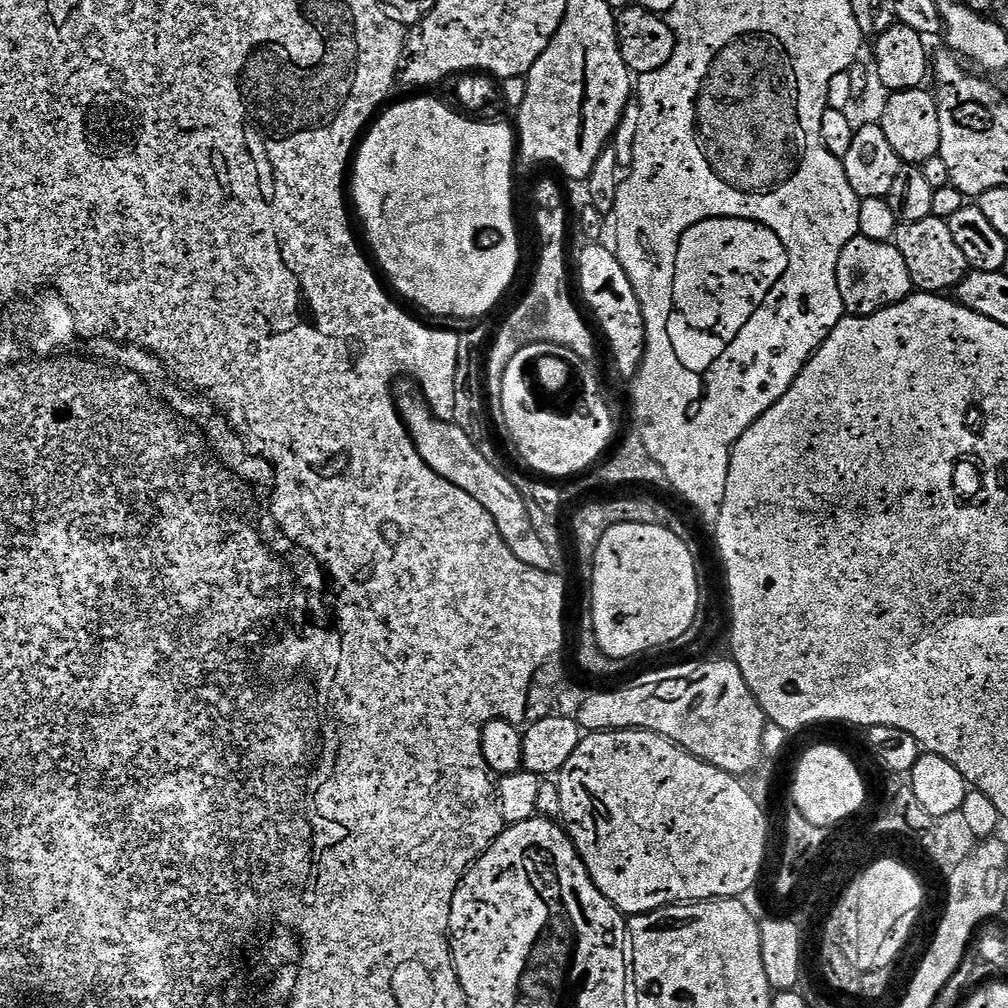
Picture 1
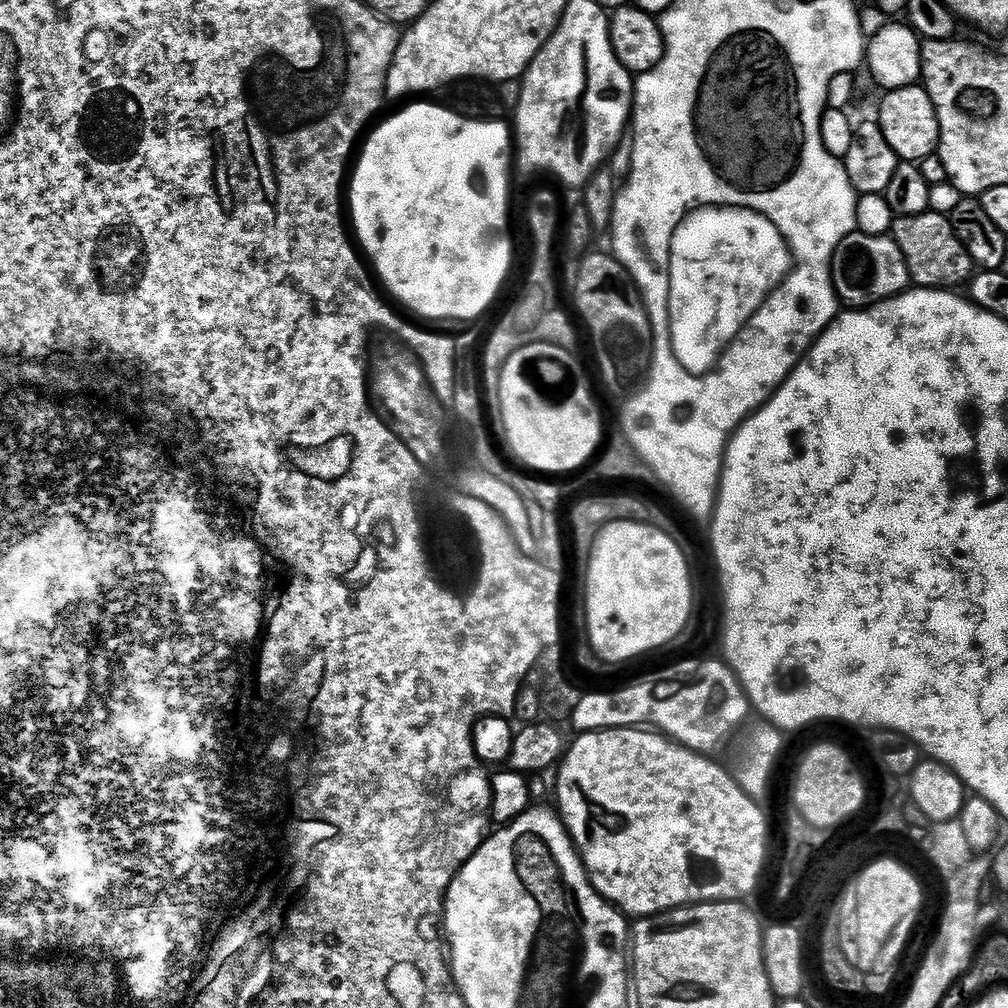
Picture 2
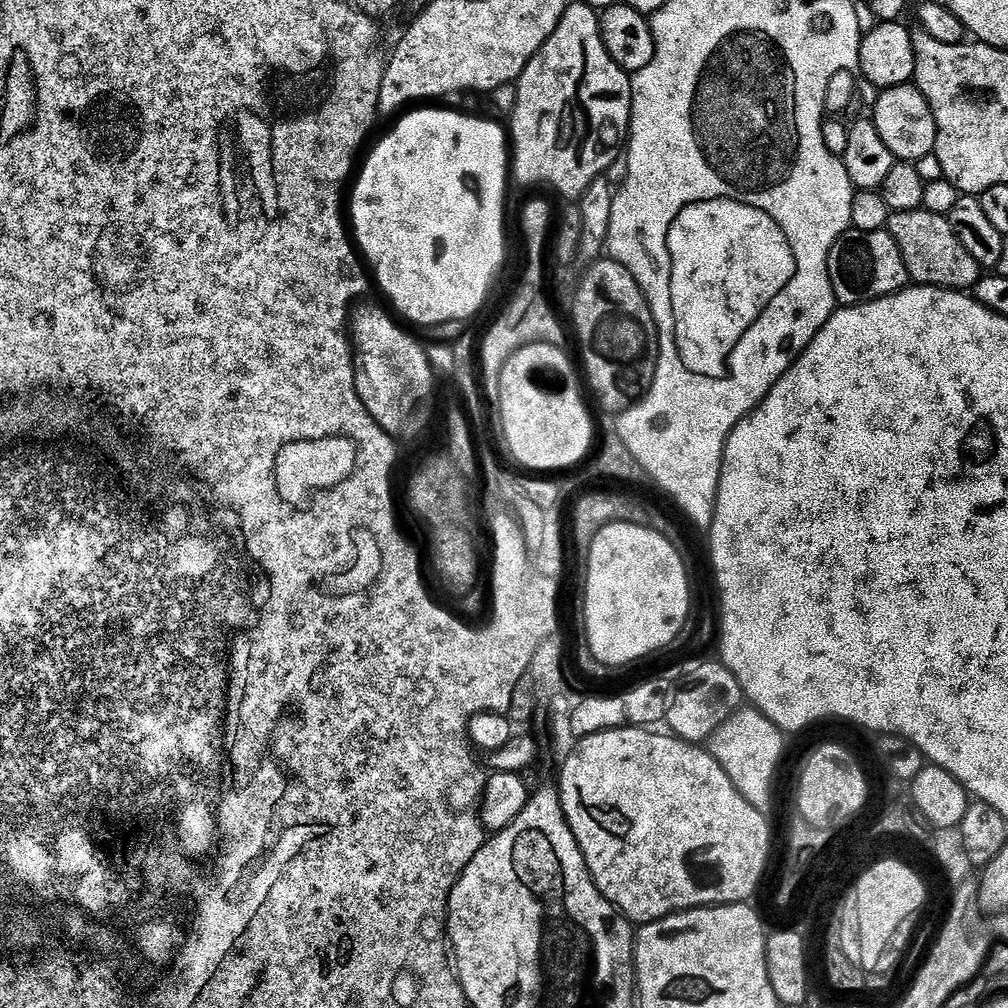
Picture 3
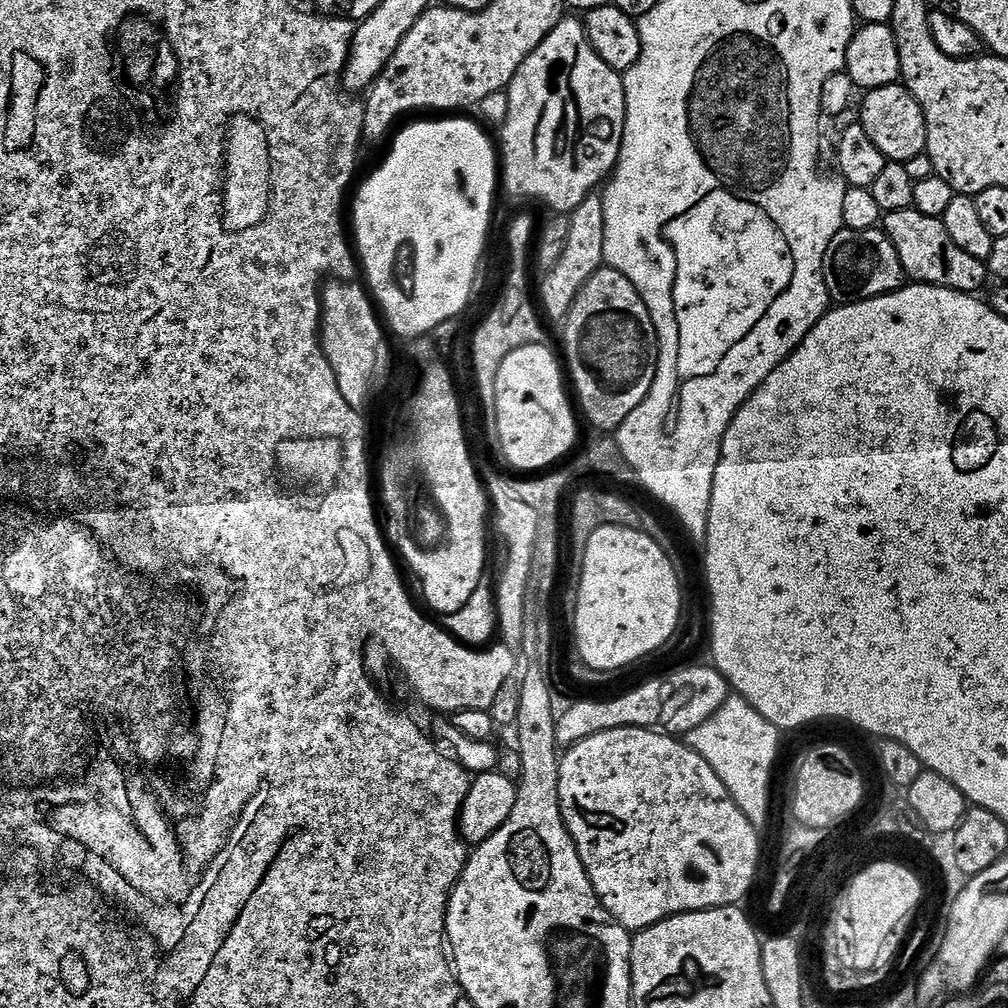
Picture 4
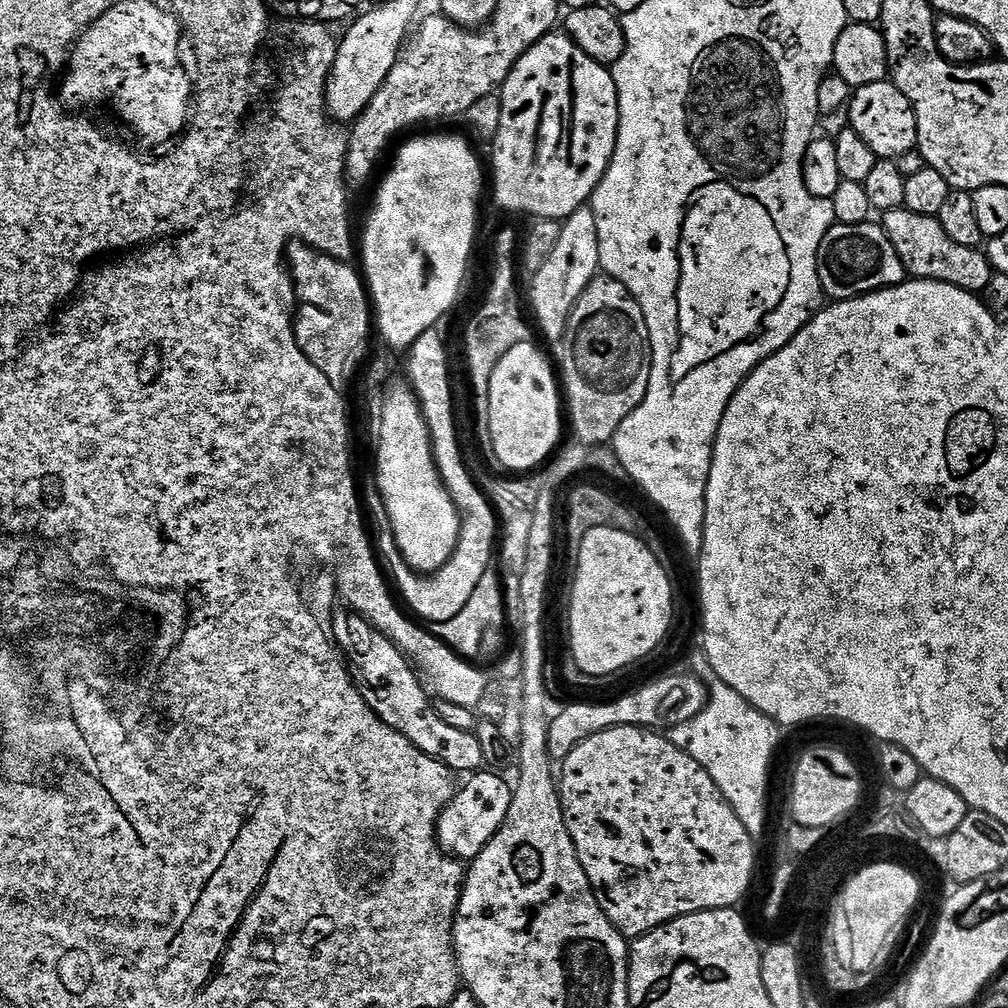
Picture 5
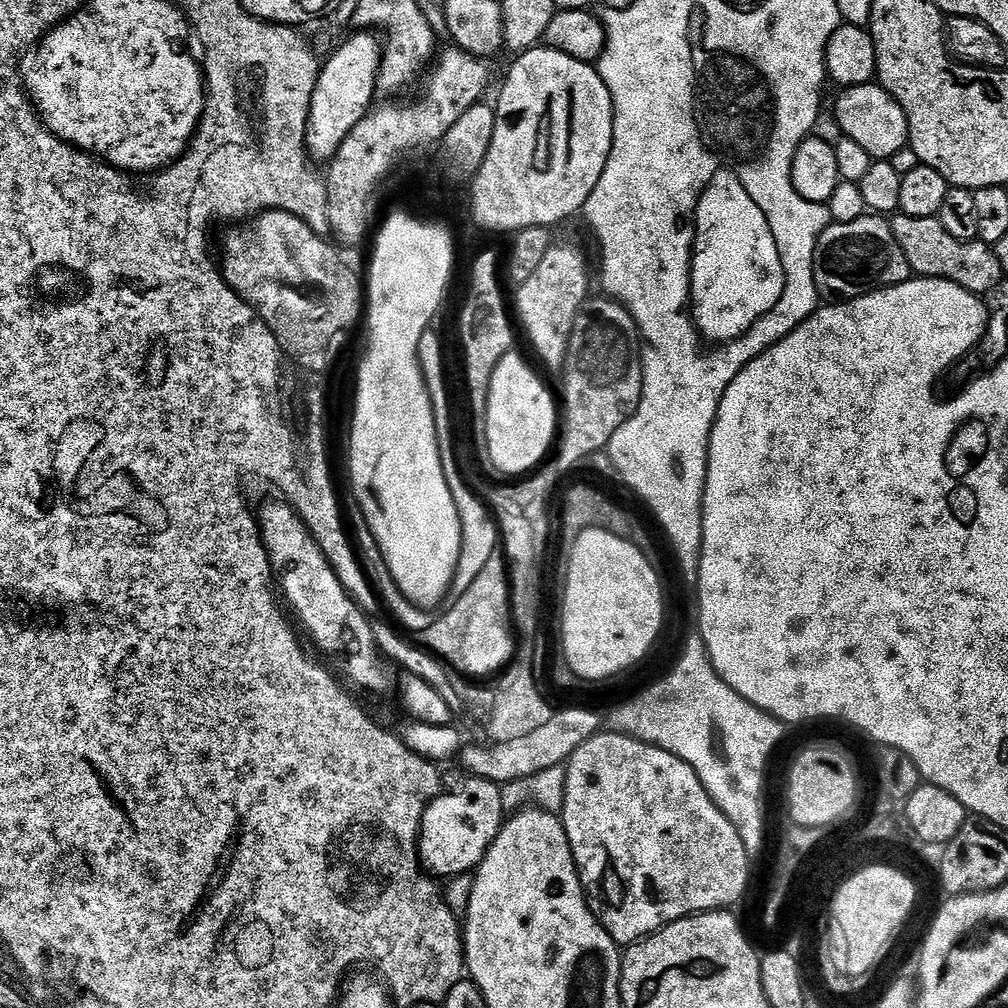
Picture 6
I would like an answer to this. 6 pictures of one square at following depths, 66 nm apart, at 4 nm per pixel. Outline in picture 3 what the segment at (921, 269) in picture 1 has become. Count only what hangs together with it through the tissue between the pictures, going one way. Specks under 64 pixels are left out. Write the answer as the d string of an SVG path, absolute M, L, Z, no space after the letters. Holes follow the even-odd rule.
M917 210L915 212L893 212L889 215L886 231L894 238L906 262L908 279L916 286L935 286L949 290L972 290L982 279L982 269L968 253L962 242L954 238L947 216Z

